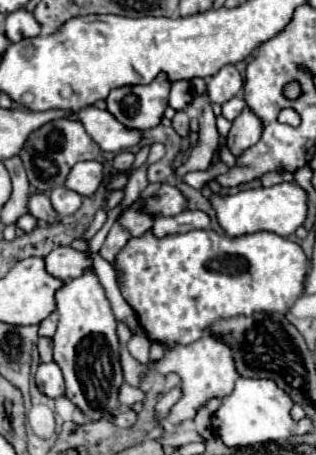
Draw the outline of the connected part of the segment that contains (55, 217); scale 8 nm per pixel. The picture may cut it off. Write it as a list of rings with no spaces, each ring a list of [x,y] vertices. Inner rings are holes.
[[[32,194],[30,196],[30,214],[34,218],[38,218],[40,222],[48,222],[48,224],[60,222],[60,214],[54,210],[50,198],[44,194]]]

